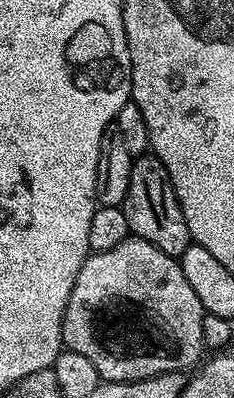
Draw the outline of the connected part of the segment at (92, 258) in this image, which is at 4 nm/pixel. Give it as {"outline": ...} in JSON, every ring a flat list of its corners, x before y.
{"outline":[[132,236,128,240,117,243,112,249,106,249,100,253,91,253,85,259,81,271,77,271,77,283,73,283,73,291,69,295,69,303,65,307,65,315,63,316,63,344,66,348,77,351,77,355,85,355,85,359,89,359,89,363,93,363,93,367,97,367,99,376,104,382,144,381,162,373,191,371,200,364,201,358,204,356,202,353,205,353,203,336,201,335,203,315,201,299,197,299,193,287,189,287,189,279,185,279,185,271,181,271,178,260,165,255,165,251,157,251,157,247,153,247,153,243]]}

